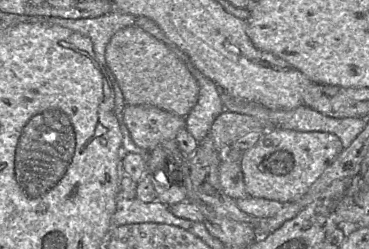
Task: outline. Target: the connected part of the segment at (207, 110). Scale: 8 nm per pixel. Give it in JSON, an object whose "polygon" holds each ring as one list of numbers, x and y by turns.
{"polygon":[[173,45,173,51,186,64,199,85,196,105,185,117,187,131,200,143,209,133,216,118,225,110,218,86,204,76,191,63,190,59]]}

